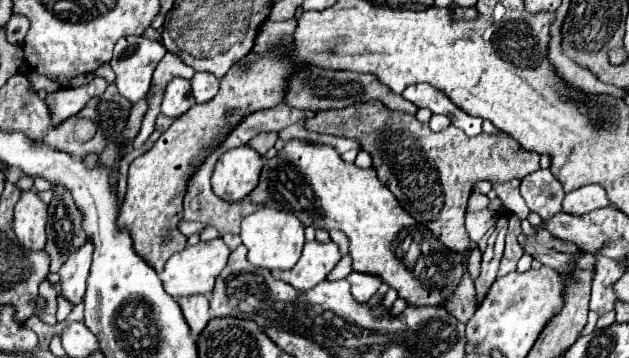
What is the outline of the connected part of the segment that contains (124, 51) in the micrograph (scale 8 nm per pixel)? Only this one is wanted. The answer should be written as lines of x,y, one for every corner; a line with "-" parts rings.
125,36
115,44
111,68
117,74
117,88
119,92
137,102
143,98
151,86
151,76
155,66
167,54
163,44
143,38
143,36

